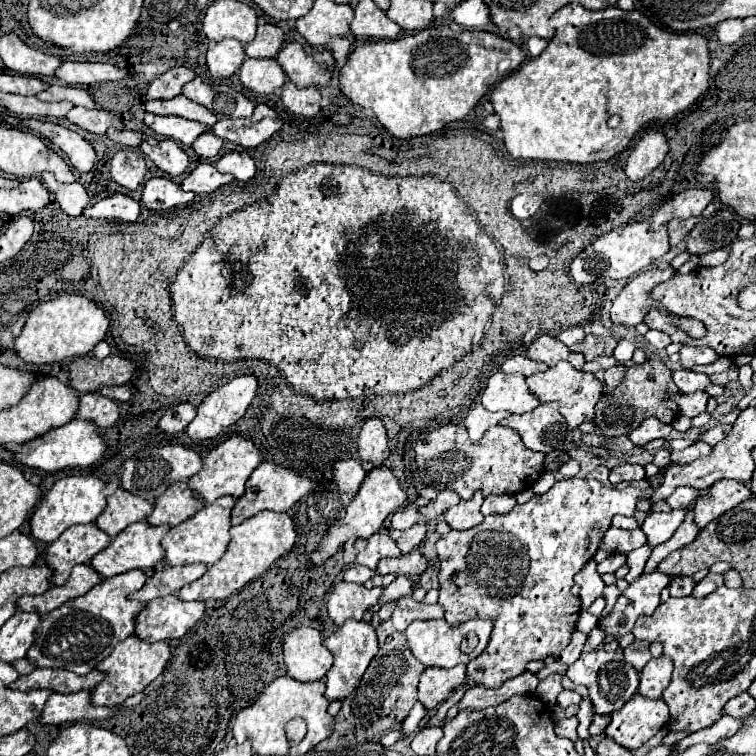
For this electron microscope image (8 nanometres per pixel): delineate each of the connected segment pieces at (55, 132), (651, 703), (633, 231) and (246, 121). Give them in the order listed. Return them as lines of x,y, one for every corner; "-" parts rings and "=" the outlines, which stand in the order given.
27,120
27,130
39,132
49,142
53,142
71,160
71,166
77,168
79,172
89,172
93,168
95,150
75,130
69,130
53,122
41,122
41,120
=
633,696
621,710
617,710
617,714
611,714
605,736
629,750
637,750
661,730
667,718
669,708
663,700
=
633,222
599,236
591,246
579,252
577,258
569,264
569,274
577,284
593,284
597,278
613,278
613,280
631,278
649,264
657,262
667,252
669,252
669,238
665,226
659,226
659,230
651,230
649,222
=
257,104
251,118
223,118
211,130
215,136
239,144
243,150
253,150
283,128
283,120
267,104

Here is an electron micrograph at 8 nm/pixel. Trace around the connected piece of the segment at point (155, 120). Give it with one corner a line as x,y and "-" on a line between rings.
145,114
145,124
159,136
167,136
173,138
175,142
181,142
183,146
193,146
195,138
201,136
203,132
209,130
209,126
199,124
199,122
191,122
191,120
183,120
177,116
155,116
155,114

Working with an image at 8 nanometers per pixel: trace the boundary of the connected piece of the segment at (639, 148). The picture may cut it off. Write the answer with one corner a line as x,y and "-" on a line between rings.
659,130
645,132
627,158
627,164
625,164
627,178
633,182
645,178
663,162
667,152
669,152
669,142
663,132

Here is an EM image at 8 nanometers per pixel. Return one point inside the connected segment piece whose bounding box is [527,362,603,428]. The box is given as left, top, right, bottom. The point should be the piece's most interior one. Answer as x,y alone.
576,392

